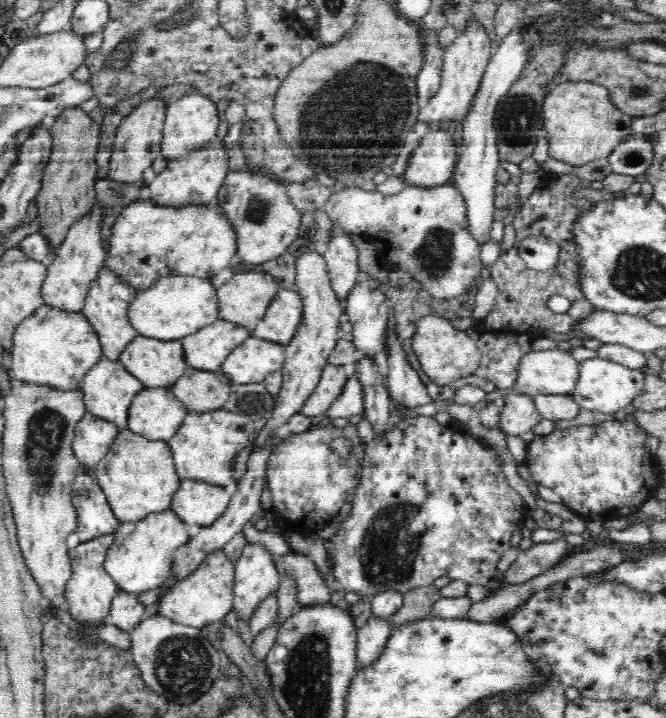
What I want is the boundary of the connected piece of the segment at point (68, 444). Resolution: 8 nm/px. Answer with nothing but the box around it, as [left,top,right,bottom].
[1,380,87,609]

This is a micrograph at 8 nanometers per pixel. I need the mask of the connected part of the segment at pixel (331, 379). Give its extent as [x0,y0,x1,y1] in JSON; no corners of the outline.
[301,364,348,417]

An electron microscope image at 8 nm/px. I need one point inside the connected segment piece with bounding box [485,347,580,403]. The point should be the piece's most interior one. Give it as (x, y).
(546, 372)

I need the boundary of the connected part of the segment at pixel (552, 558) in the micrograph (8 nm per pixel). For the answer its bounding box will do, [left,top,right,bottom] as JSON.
[506,537,566,585]

